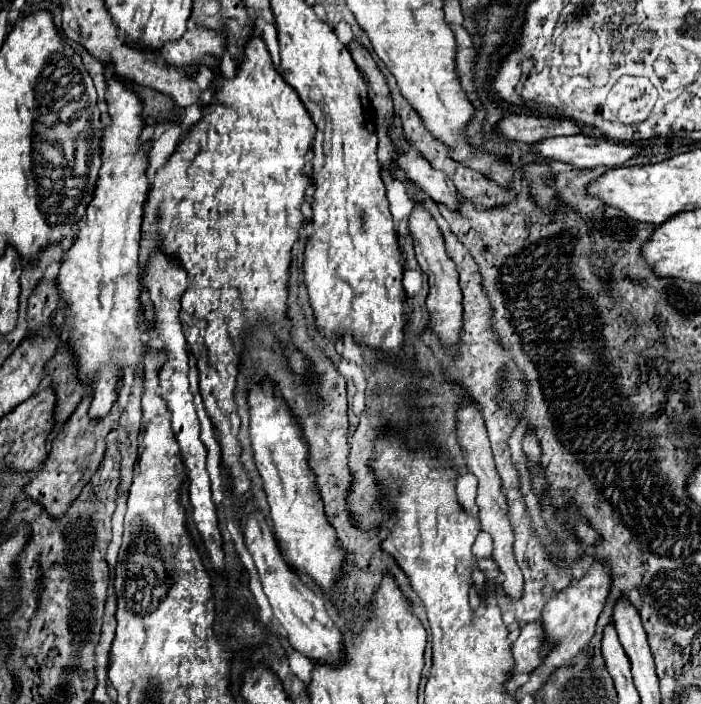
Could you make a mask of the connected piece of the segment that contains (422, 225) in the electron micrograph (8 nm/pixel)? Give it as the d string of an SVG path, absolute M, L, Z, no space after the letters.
M414 207L412 213L408 215L408 229L414 239L414 251L420 269L428 275L428 285L430 293L426 299L426 307L430 311L430 323L434 333L440 337L444 345L456 347L460 339L460 329L462 329L462 291L458 285L458 271L454 267L454 261L446 255L444 251L444 237L432 219L432 215L424 207Z

